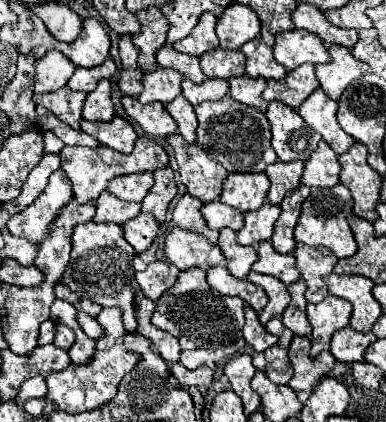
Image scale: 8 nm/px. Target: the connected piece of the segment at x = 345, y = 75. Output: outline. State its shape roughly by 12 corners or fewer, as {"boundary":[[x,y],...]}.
{"boundary":[[332,44],[332,62],[316,66],[320,88],[340,100],[344,88],[370,72],[348,48]]}

